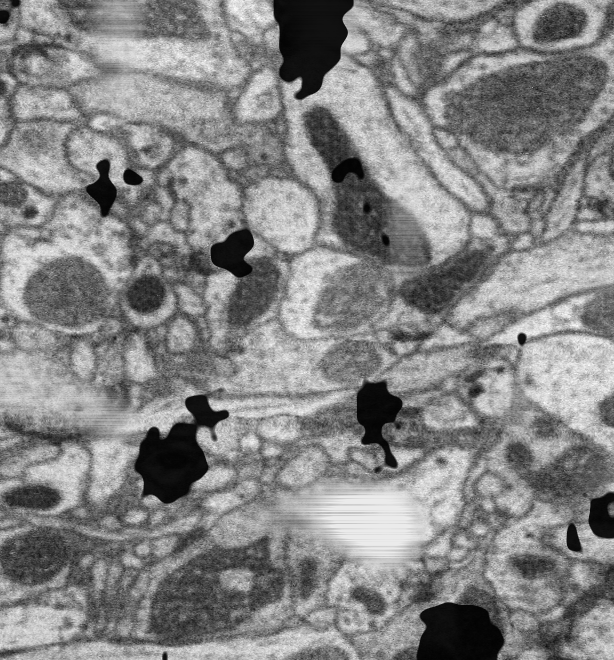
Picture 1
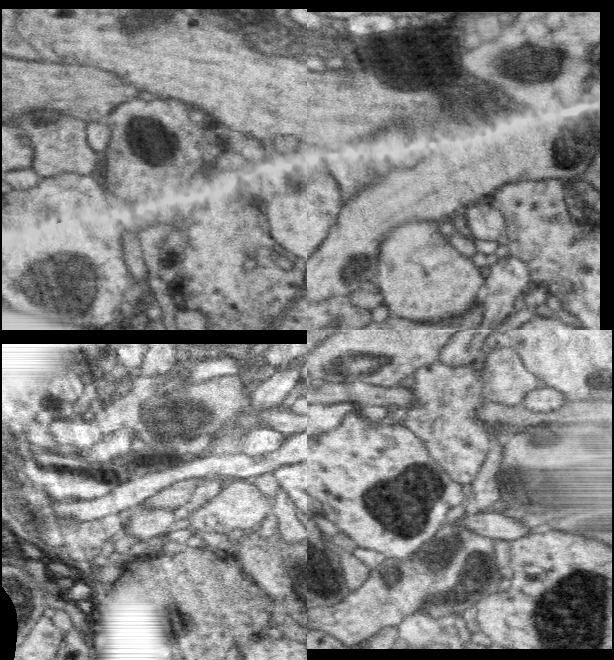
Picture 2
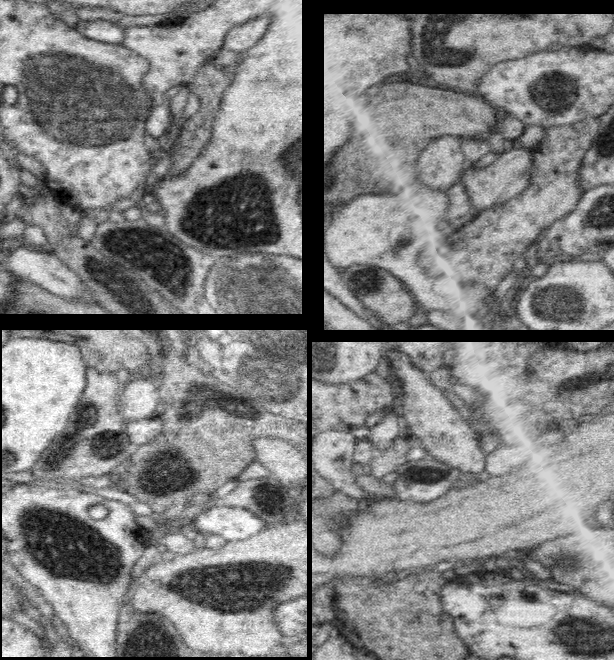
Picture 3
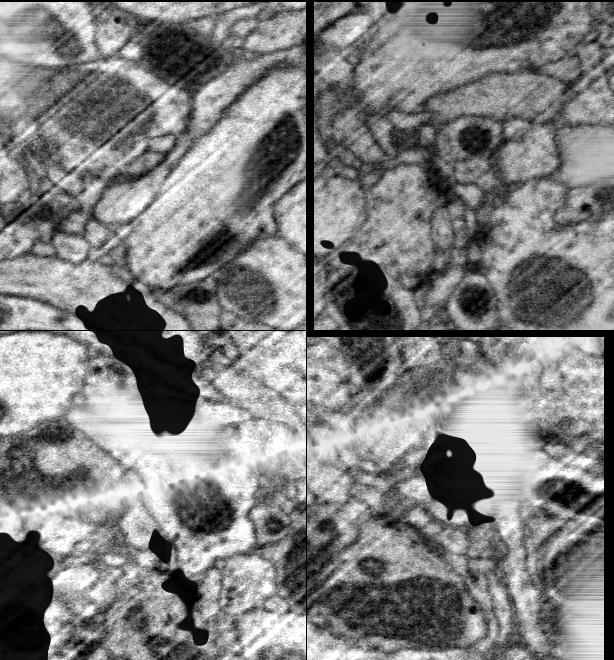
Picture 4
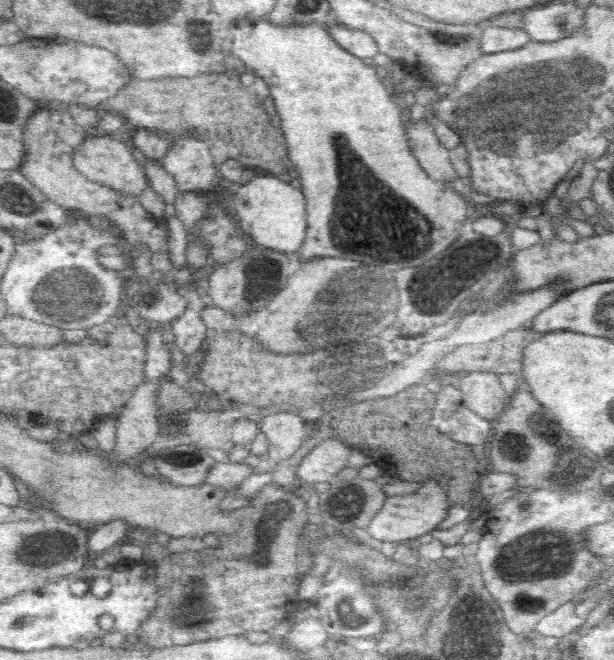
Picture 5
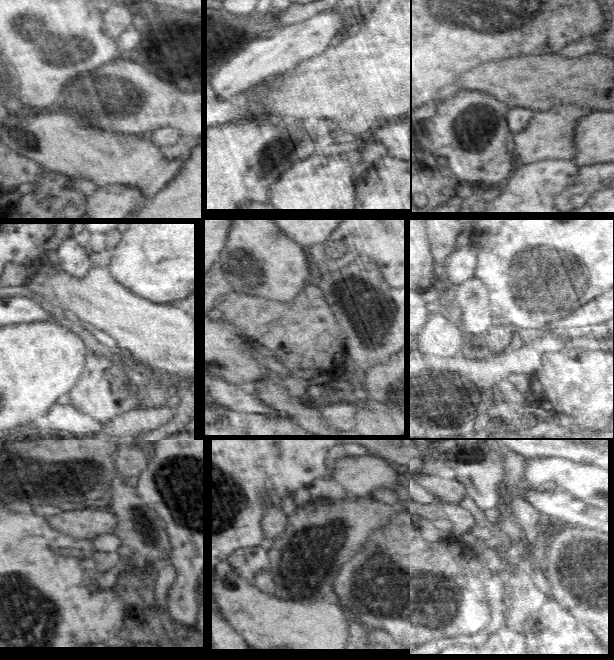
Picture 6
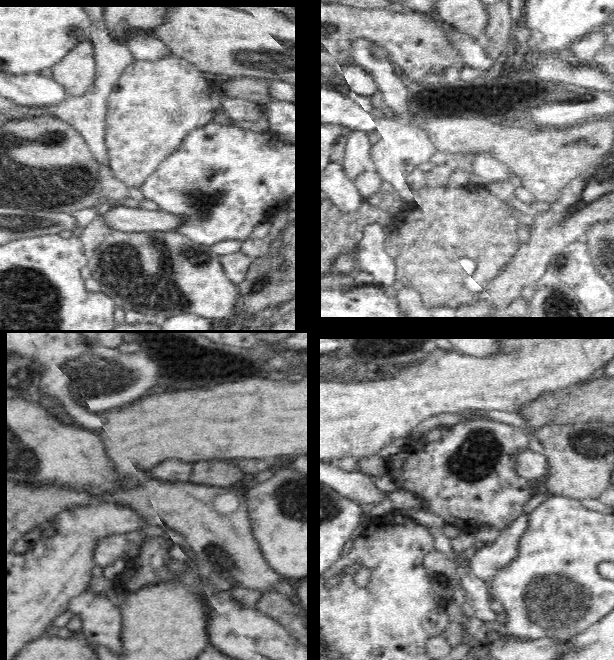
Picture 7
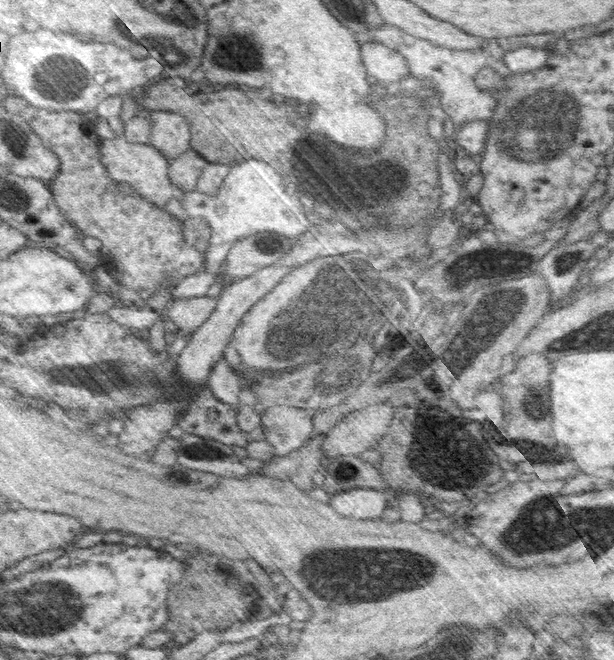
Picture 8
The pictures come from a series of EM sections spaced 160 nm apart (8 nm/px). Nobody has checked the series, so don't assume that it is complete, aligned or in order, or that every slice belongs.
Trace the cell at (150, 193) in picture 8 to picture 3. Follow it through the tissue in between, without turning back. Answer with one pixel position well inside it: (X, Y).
(506, 179)

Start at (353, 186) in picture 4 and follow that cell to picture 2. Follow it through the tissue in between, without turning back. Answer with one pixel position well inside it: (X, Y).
(306, 208)

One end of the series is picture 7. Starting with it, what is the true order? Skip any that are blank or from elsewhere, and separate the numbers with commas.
7, 2, 6, 4, 1, 5, 3, 8

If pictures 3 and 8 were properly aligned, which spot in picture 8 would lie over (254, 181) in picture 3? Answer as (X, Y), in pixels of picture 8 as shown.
(366, 202)

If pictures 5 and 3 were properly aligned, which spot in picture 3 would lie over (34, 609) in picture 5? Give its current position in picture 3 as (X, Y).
(587, 625)

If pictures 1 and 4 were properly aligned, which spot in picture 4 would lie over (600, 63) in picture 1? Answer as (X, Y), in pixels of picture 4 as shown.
(5, 67)

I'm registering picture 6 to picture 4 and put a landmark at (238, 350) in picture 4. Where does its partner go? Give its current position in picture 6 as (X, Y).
(241, 341)

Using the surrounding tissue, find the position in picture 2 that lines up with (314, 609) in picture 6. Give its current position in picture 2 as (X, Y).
(302, 636)

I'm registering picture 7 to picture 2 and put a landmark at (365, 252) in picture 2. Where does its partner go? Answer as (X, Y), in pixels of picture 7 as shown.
(229, 564)

